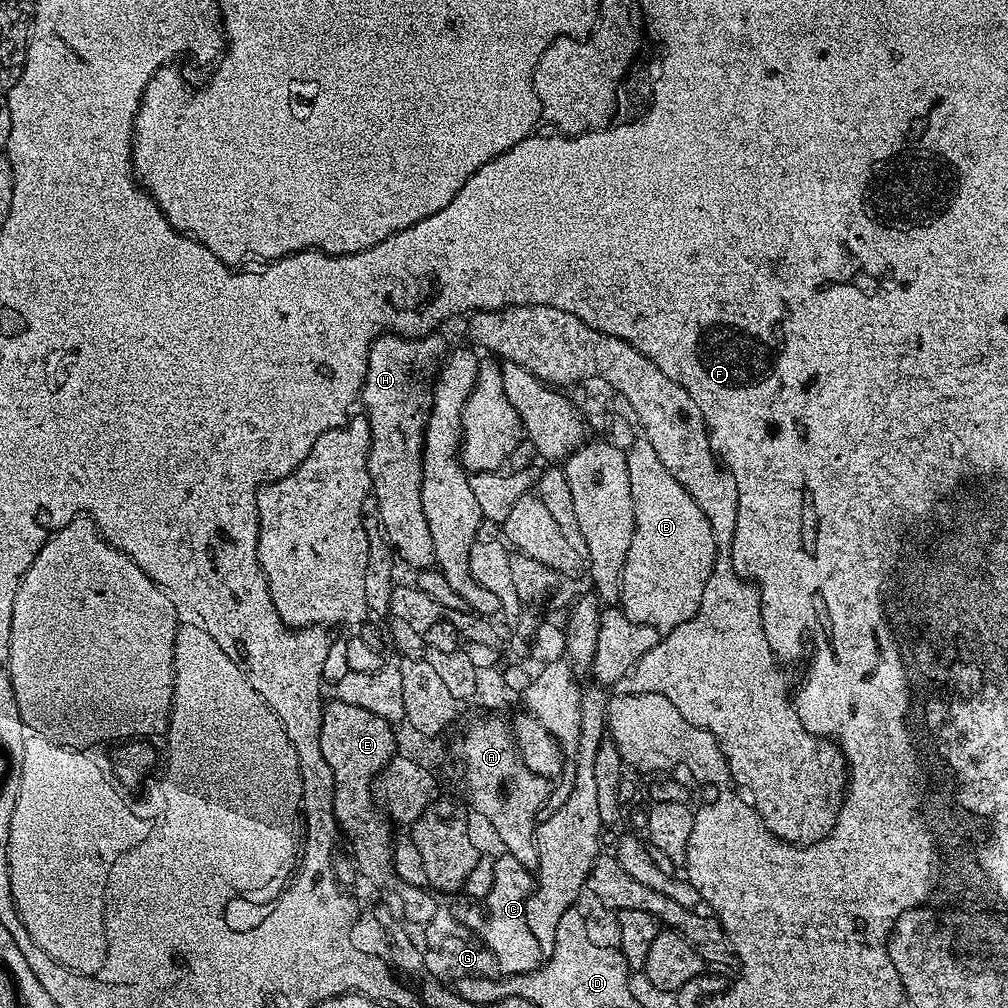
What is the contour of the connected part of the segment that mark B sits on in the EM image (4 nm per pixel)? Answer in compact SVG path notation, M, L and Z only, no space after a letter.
M636 440L636 448L632 448L632 493L634 493L633 508L637 517L637 531L635 540L630 544L627 560L622 572L622 582L625 587L625 603L628 613L634 619L645 617L645 603L653 603L659 609L673 611L673 623L676 626L686 622L697 612L701 604L702 592L716 562L716 539L712 537L710 522L706 514L698 506L694 498L690 498L688 491L662 466L654 448L648 448L644 440Z

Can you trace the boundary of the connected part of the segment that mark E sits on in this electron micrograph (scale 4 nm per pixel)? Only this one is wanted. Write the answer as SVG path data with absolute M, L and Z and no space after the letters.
M332 698L324 704L320 731L322 758L330 762L330 770L334 774L332 816L339 831L343 835L345 832L356 843L355 867L361 873L372 871L380 875L385 873L385 860L394 847L394 836L385 833L386 820L381 819L381 813L375 812L371 805L372 773L380 768L392 748L392 739L388 728L384 727L383 718L379 711L350 706Z

